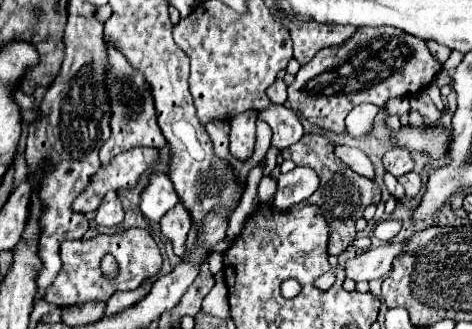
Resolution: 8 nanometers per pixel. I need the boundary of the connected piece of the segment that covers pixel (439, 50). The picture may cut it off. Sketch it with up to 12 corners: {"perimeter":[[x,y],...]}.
{"perimeter":[[428,41],[428,49],[438,61],[444,61],[452,53],[446,45]]}

